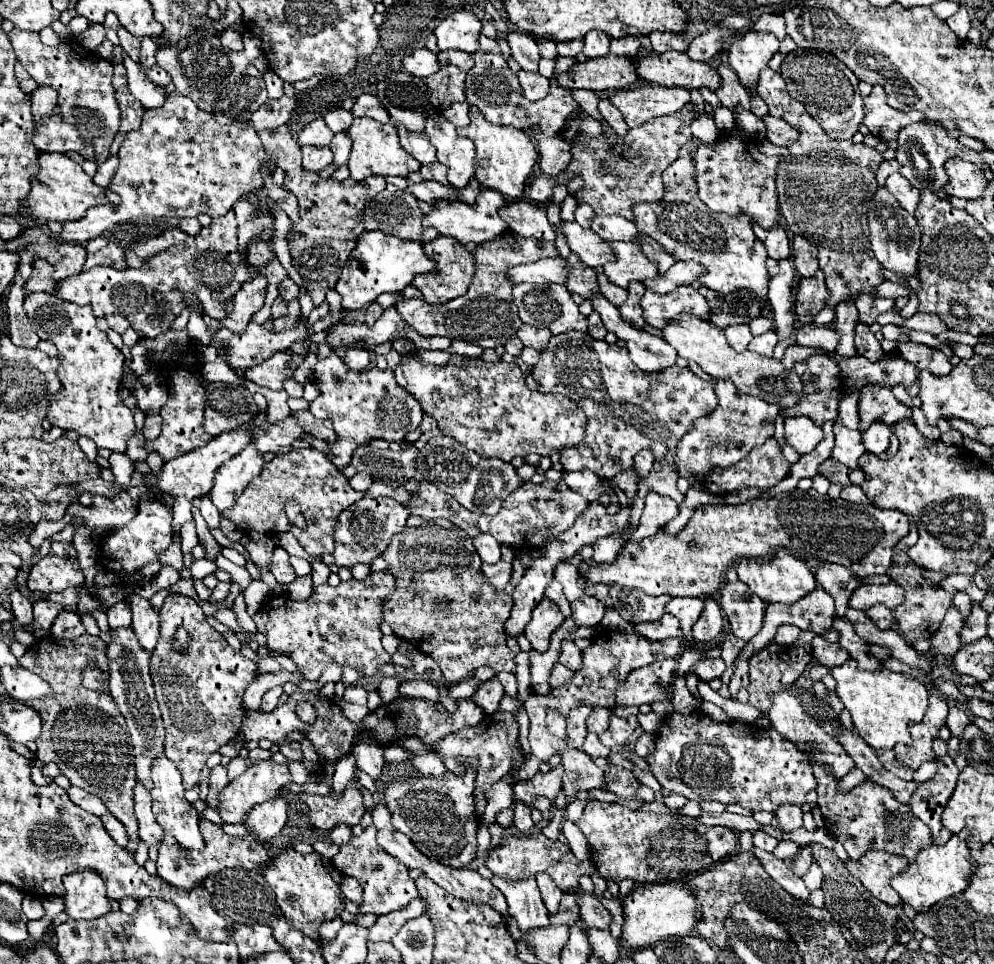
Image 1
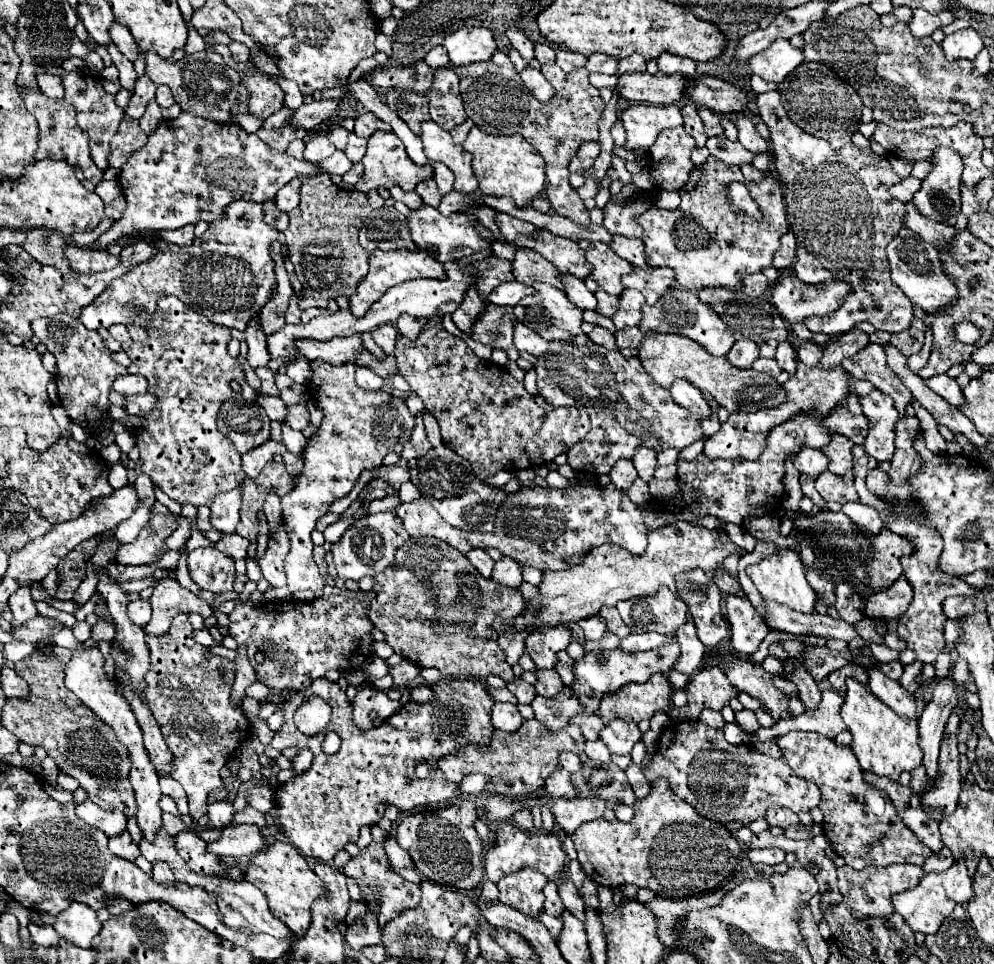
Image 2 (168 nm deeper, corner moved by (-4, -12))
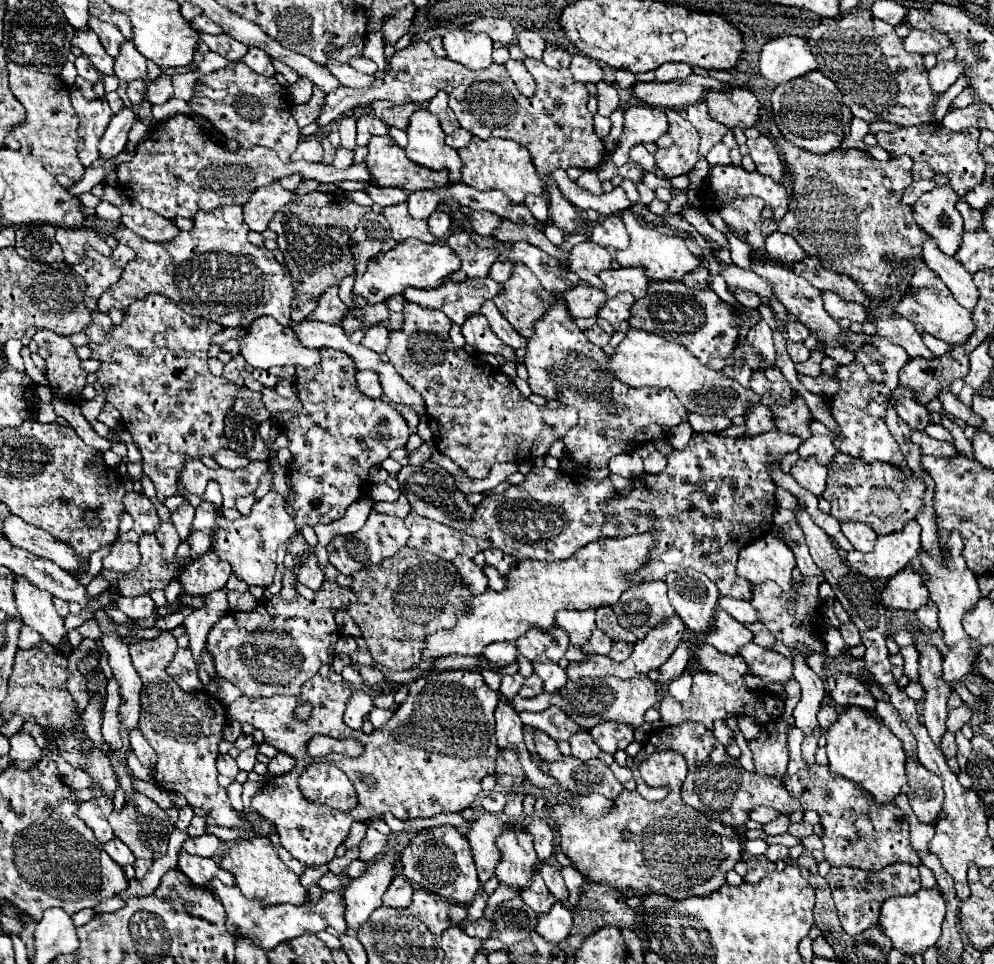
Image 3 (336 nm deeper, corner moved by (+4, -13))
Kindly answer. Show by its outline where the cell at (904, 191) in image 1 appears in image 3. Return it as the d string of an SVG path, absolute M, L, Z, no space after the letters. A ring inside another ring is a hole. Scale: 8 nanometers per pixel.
M928 239L928 243L924 243L924 261L928 263L928 267L938 273L938 277L946 283L946 287L952 291L954 299L968 311L972 311L976 307L978 301L978 289L972 281L972 275L968 275L964 271L964 267L960 267L960 263L956 263L954 257L944 255L934 239Z

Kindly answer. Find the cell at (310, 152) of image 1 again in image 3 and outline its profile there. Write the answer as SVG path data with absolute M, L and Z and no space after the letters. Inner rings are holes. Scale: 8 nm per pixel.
M338 147L332 165L334 165L336 169L348 169L352 163L354 163L354 151L344 149L344 147Z

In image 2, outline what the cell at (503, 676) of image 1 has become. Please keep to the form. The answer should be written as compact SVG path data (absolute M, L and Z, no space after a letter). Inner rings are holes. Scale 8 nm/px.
M514 678L512 682L506 684L506 688L518 698L520 704L530 704L532 698L536 698L534 686L532 686L532 684L526 684L522 678Z

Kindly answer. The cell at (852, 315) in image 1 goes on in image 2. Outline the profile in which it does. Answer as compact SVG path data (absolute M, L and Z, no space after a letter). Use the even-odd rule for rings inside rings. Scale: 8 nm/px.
M858 328L838 334L828 342L828 346L824 346L824 358L820 360L820 366L840 366L844 358L856 354L858 350L868 346L868 342L868 334Z

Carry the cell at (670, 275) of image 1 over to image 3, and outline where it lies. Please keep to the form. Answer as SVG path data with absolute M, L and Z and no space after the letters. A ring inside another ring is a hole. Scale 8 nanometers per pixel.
M640 267L638 269L606 269L598 277L604 283L602 291L606 299L616 297L616 293L632 293L636 299L646 295L648 279L644 271L640 271Z

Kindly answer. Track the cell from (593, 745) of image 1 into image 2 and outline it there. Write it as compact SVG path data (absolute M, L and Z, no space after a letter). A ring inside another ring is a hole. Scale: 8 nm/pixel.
M596 740L596 742L586 742L586 756L590 758L590 760L596 760L596 762L600 762L600 764L604 764L604 766L608 766L608 762L612 762L610 760L610 754L608 754L608 748L604 746L604 742L600 742L600 740Z

